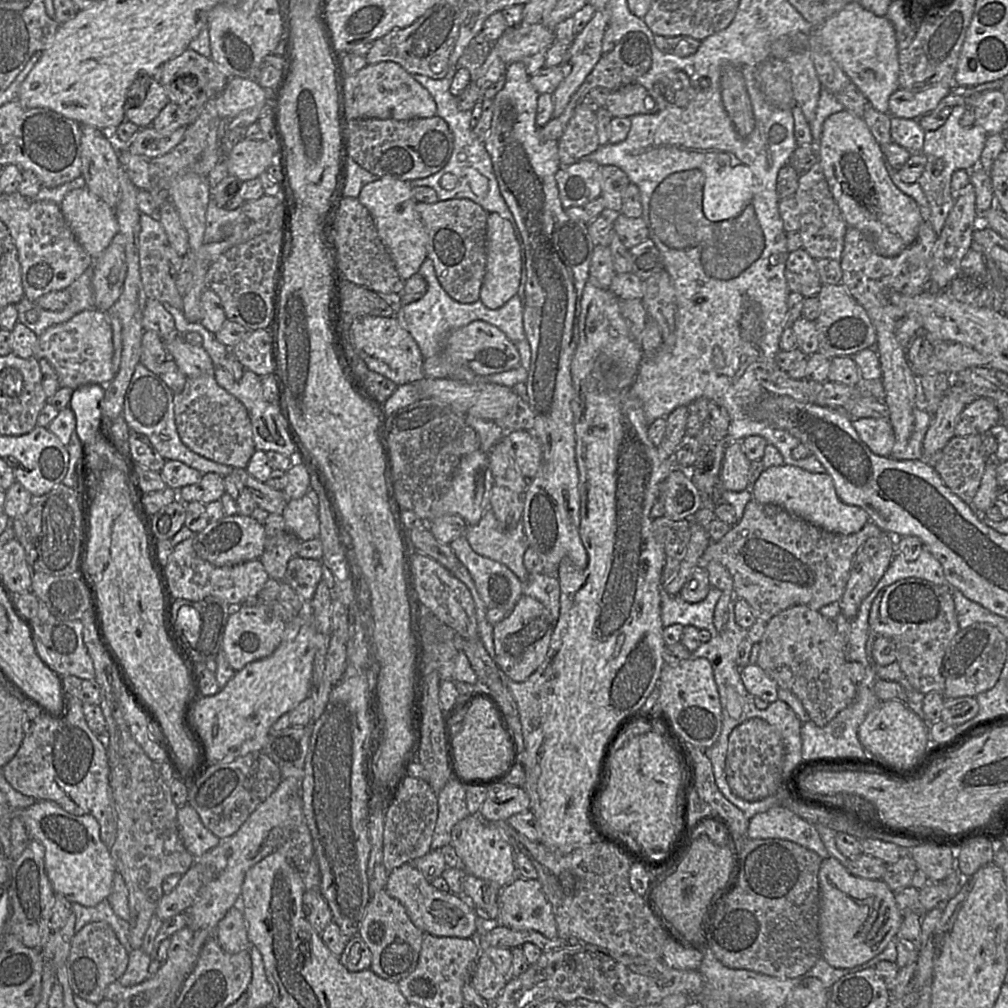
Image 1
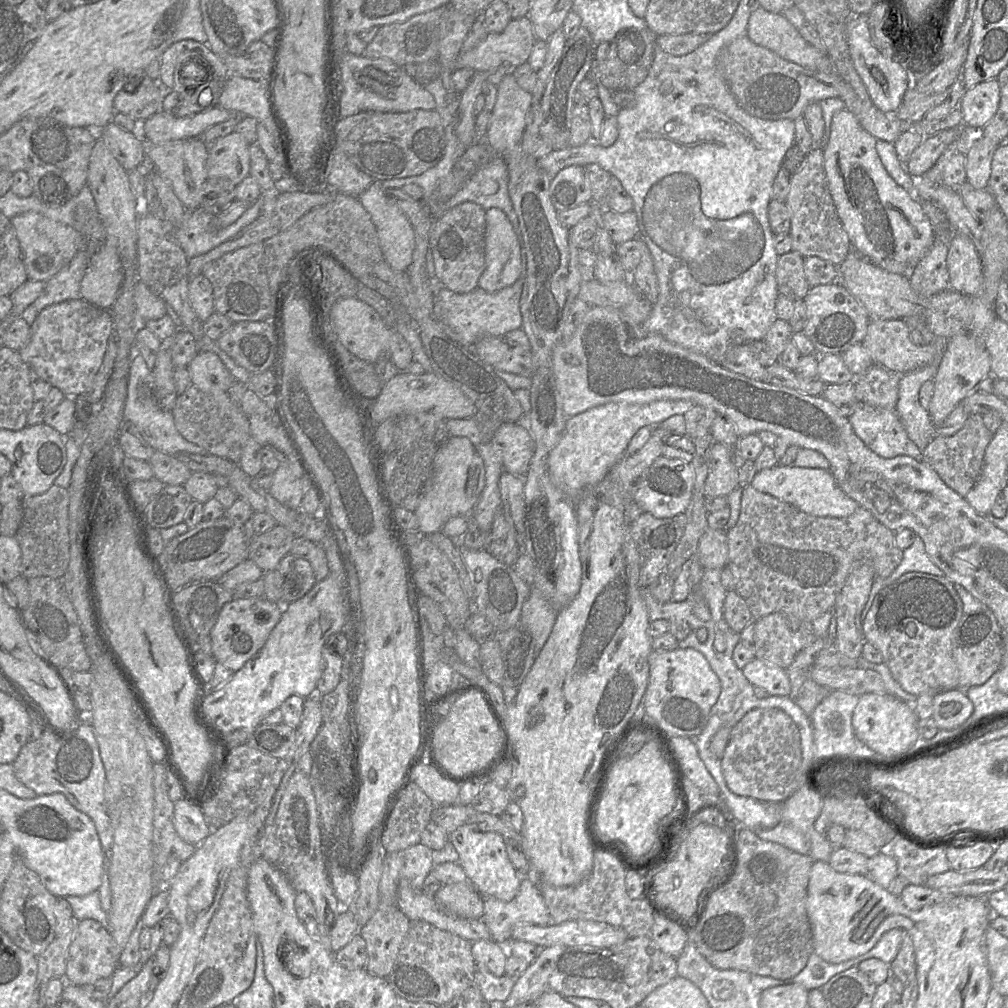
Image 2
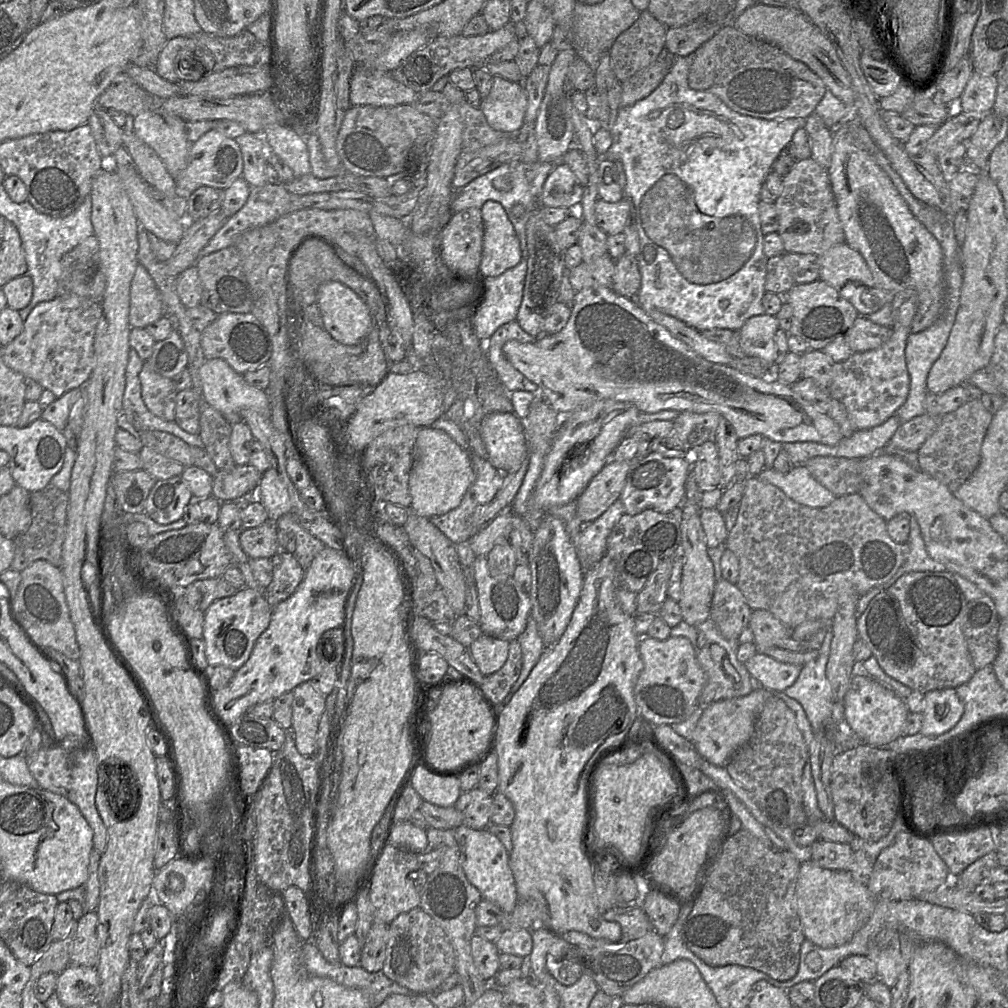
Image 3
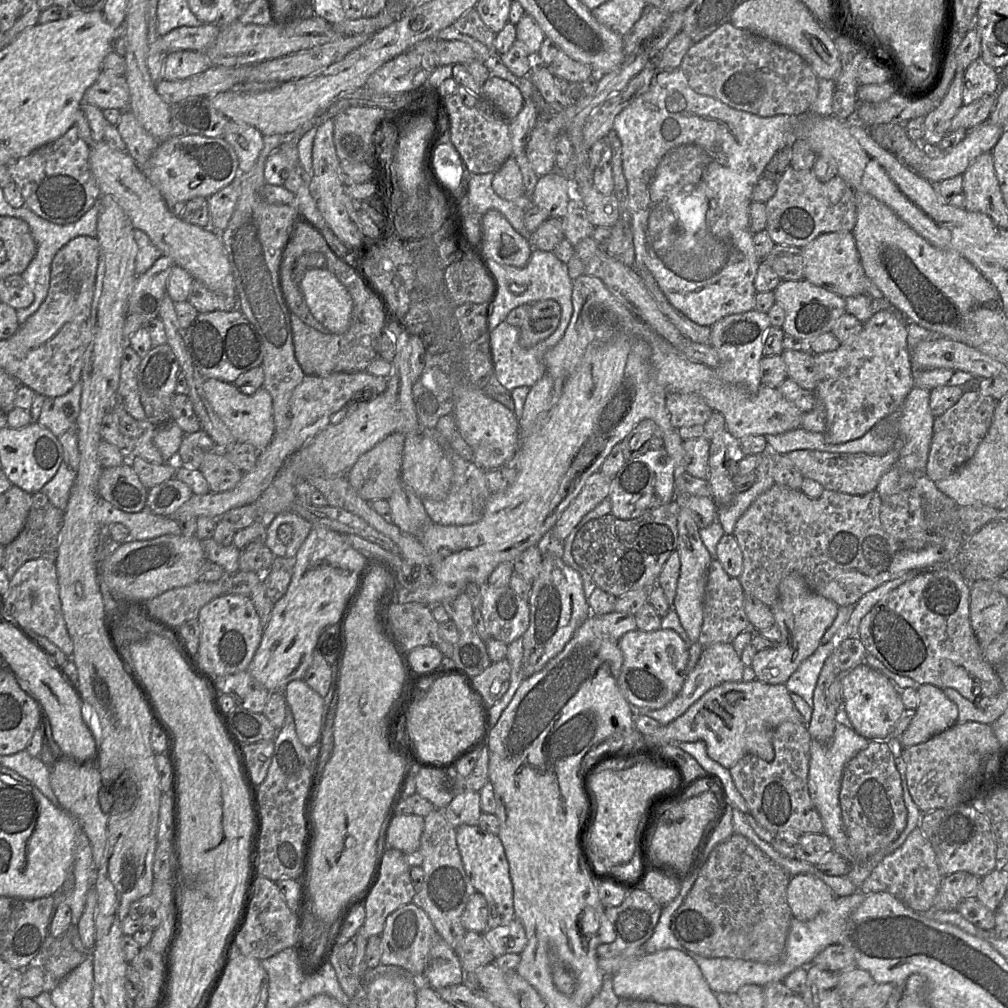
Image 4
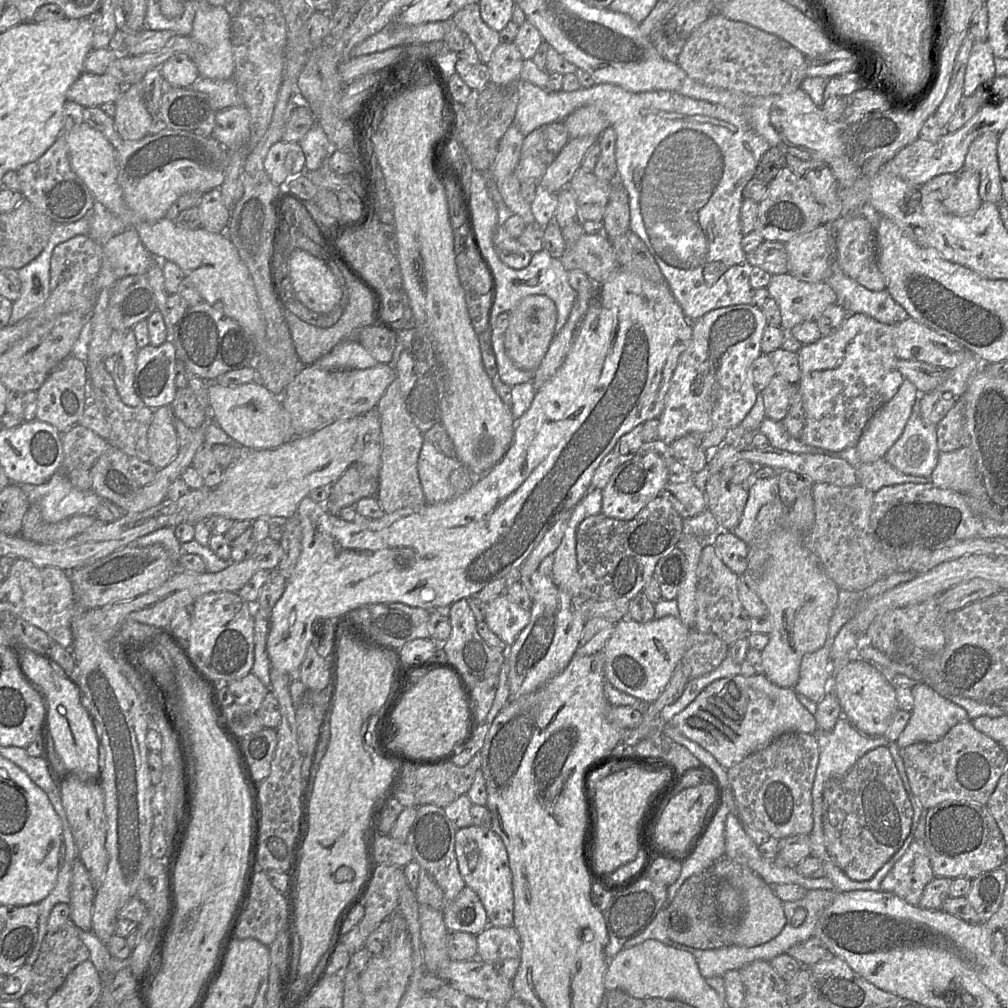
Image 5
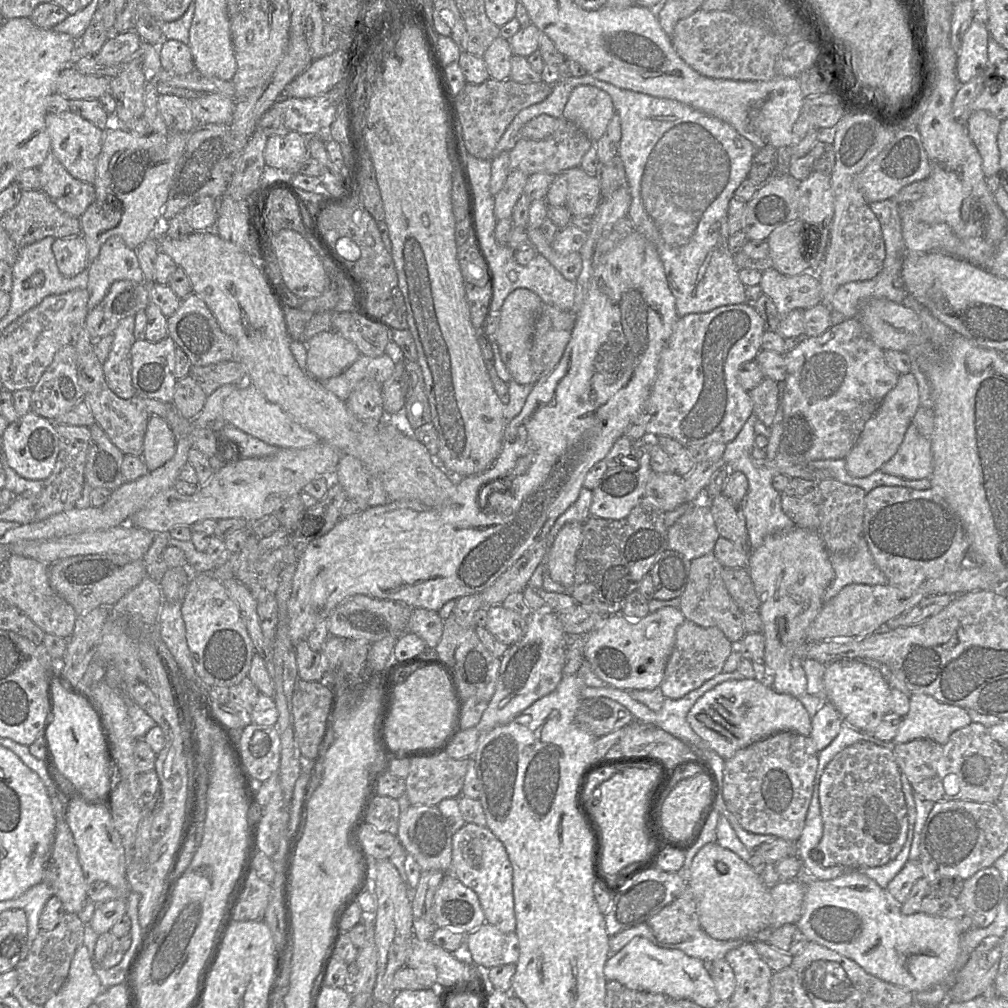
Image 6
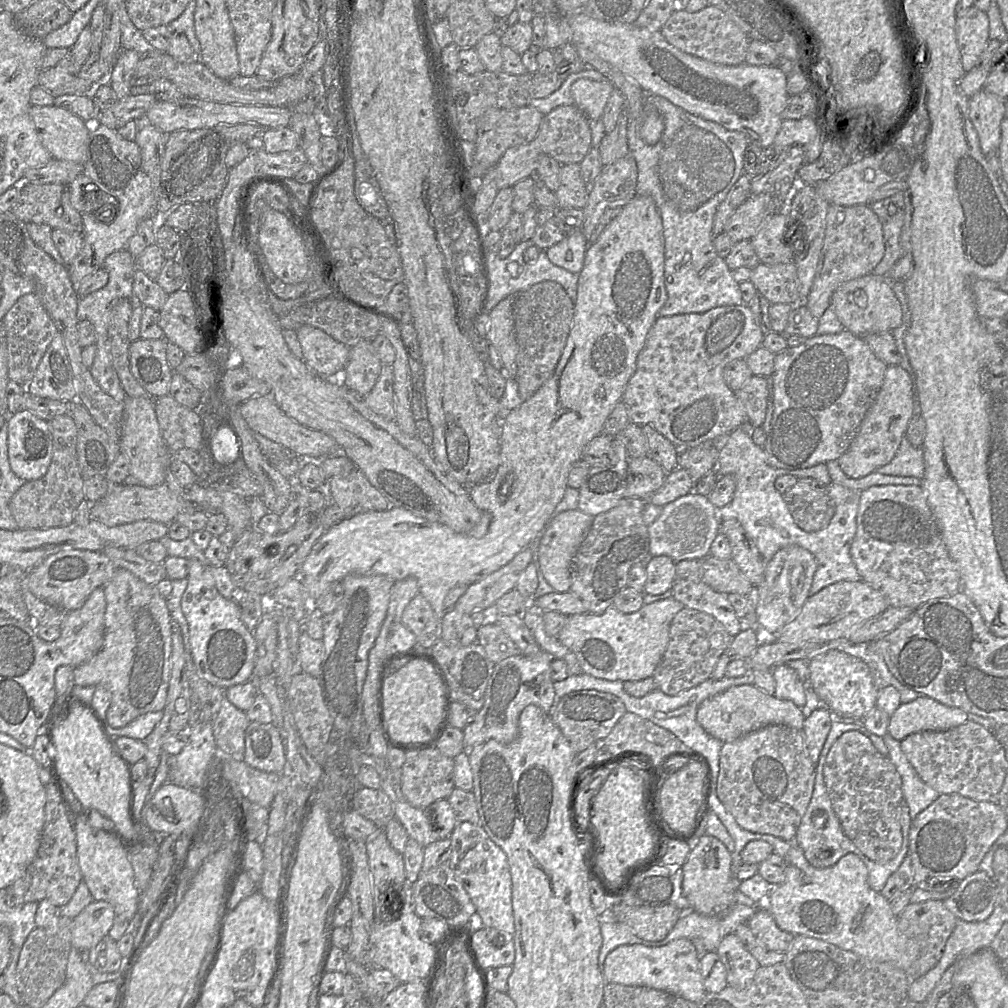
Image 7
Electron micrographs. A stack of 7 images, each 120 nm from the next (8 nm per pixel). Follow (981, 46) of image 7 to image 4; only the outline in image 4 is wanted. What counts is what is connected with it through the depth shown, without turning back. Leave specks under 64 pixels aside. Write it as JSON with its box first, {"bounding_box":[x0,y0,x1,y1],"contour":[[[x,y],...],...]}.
{"bounding_box":[962,57,1001,105],"contour":[[[978,57],[964,72],[962,103],[969,105],[984,95],[997,94],[1001,87],[998,71]]]}

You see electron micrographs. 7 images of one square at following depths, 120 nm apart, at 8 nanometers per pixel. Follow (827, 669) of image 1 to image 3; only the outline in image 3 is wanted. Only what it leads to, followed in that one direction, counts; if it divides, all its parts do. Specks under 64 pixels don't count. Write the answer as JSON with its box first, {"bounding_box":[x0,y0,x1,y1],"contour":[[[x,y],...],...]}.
{"bounding_box":[749,609,791,651],"contour":[[[764,609],[752,610],[749,627],[753,631],[757,651],[777,647],[780,640],[791,637],[791,629]]]}

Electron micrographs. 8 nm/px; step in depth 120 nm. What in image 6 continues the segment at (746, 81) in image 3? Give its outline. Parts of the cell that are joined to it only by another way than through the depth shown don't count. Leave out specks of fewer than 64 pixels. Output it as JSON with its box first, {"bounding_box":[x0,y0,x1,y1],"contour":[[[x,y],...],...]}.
{"bounding_box":[670,9,788,80],"contour":[[[701,9],[679,20],[670,39],[678,56],[696,72],[708,78],[728,80],[774,79],[776,59],[788,46],[782,35],[745,23],[730,11]]]}

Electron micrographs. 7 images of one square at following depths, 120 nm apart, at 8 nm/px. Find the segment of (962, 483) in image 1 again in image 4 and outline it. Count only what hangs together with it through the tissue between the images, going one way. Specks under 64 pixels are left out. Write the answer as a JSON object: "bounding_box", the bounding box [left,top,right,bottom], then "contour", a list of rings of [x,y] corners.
{"bounding_box":[924,390,996,482],"contour":[[[979,390],[965,392],[956,404],[934,418],[931,445],[924,475],[937,482],[948,478],[975,453],[992,421],[996,401]]]}

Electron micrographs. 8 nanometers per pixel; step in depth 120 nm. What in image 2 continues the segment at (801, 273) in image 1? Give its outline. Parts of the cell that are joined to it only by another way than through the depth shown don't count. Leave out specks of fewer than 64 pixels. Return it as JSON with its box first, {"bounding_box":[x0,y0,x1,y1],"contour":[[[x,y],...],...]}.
{"bounding_box":[776,251,811,300],"contour":[[[796,251],[779,256],[776,279],[779,293],[794,300],[803,299],[811,287],[804,273],[804,257]]]}

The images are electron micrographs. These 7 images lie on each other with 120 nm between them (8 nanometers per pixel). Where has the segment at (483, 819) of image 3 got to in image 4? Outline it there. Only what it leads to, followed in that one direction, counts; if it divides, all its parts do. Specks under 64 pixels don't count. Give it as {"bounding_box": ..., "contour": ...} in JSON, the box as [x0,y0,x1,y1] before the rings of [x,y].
{"bounding_box":[443,792,482,828],"contour":[[[479,792],[455,795],[443,813],[448,823],[455,828],[460,825],[478,826],[482,813]]]}

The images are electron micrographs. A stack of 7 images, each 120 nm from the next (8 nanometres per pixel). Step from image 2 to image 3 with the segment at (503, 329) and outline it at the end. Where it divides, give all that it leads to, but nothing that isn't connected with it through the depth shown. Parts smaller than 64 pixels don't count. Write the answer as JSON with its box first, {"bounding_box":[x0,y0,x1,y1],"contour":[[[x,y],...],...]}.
{"bounding_box":[470,258,527,342],"contour":[[[527,258],[496,277],[485,277],[486,299],[470,317],[476,336],[485,342],[502,325],[516,321],[522,301]]]}

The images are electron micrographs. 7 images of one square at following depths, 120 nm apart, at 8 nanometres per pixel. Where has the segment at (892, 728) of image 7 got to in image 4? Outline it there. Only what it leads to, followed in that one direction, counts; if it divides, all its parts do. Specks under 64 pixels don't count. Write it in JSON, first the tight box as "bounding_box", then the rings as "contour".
{"bounding_box":[900,684,958,747],"contour":[[[923,684],[918,686],[917,693],[919,703],[914,718],[900,737],[901,744],[904,747],[926,742],[931,737],[953,726],[958,719],[957,705],[946,697],[942,689],[931,684]]]}

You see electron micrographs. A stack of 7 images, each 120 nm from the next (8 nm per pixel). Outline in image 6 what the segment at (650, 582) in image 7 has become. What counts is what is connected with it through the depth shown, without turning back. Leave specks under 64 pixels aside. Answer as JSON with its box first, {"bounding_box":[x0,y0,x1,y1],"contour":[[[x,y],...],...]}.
{"bounding_box":[649,550,690,599],"contour":[[[666,550],[658,556],[649,572],[655,599],[680,598],[688,584],[690,562],[674,550]]]}

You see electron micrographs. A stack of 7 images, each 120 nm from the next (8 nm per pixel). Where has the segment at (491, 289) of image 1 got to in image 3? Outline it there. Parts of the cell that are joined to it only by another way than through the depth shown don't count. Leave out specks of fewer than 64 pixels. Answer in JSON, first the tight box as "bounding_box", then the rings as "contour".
{"bounding_box":[479,201,521,277],"contour":[[[486,201],[481,208],[484,224],[483,248],[479,272],[496,277],[521,261],[519,239],[504,208]]]}

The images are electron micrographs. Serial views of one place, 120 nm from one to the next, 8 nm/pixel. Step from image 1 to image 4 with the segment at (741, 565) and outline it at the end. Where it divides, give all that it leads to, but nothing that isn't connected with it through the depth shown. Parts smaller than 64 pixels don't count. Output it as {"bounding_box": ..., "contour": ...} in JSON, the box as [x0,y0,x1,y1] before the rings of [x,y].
{"bounding_box":[732,484,964,607],"contour":[[[774,484],[769,490],[759,495],[746,511],[737,520],[732,535],[736,538],[743,555],[743,571],[739,576],[741,586],[744,593],[751,595],[765,605],[773,607],[778,600],[779,585],[783,578],[791,572],[799,573],[810,589],[827,599],[834,601],[839,607],[855,605],[864,595],[874,590],[880,585],[901,576],[902,574],[911,570],[931,570],[937,567],[950,565],[957,558],[957,554],[963,545],[964,540],[959,539],[945,539],[939,540],[937,543],[928,543],[920,549],[903,548],[899,543],[895,542],[883,529],[880,521],[880,509],[882,499],[880,495],[873,490],[863,495],[851,495],[842,492],[824,489],[818,498],[810,498],[806,496],[801,490],[793,490],[785,486]]]}

